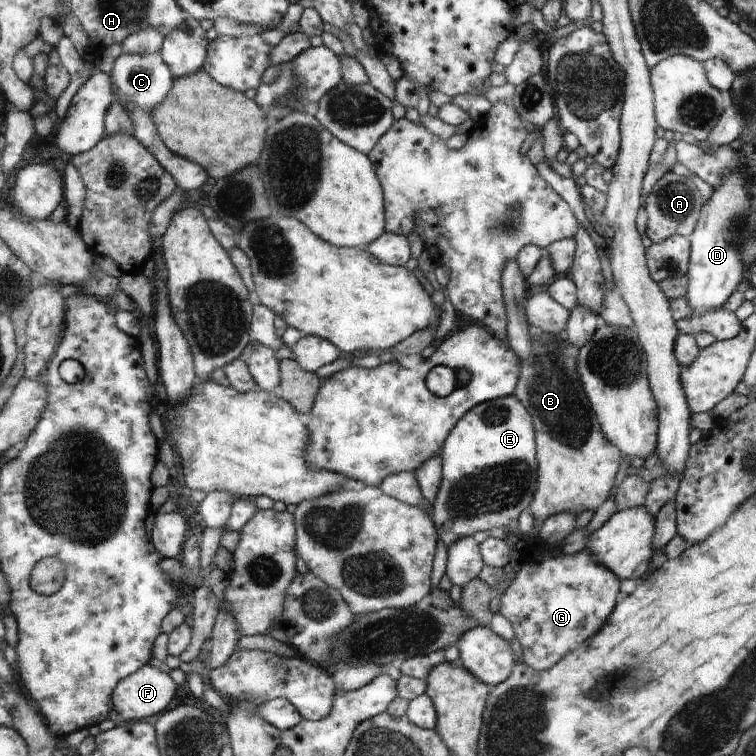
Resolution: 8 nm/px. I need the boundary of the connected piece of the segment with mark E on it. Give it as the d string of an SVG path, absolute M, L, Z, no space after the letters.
M513 395L506 396L484 402L478 406L478 410L470 410L466 418L458 422L458 430L450 434L450 442L446 442L446 450L441 450L440 454L441 482L432 510L446 548L449 549L466 537L473 537L479 531L487 532L498 526L506 526L511 532L516 532L518 516L532 503L540 482L534 424L521 400Z

